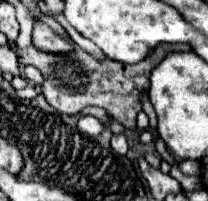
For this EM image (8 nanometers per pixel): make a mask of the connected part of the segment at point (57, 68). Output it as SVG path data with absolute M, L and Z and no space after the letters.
M188 44L158 46L146 60L138 64L118 64L116 60L110 60L110 58L98 60L90 56L88 52L84 52L82 48L76 48L72 52L52 54L52 52L42 52L34 46L28 46L28 48L16 48L16 54L18 54L20 64L24 66L30 64L44 74L44 82L40 84L40 88L42 88L46 102L54 110L74 116L74 114L80 114L86 106L100 106L124 128L134 130L136 116L142 110L140 98L150 88L150 72L156 64L160 64L166 58L166 54L172 52L172 48L182 48L182 52L190 50Z

